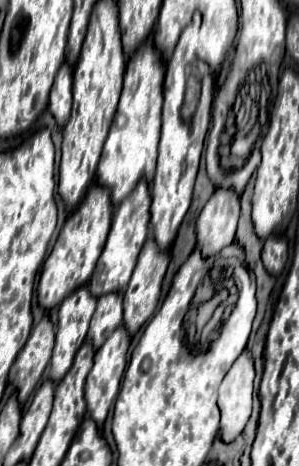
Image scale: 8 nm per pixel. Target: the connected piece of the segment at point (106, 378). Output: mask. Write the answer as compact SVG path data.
M119 326L95 352L95 364L85 384L85 400L91 418L99 426L103 426L107 412L117 398L119 384L127 366L129 342L129 332L125 330L125 326Z

